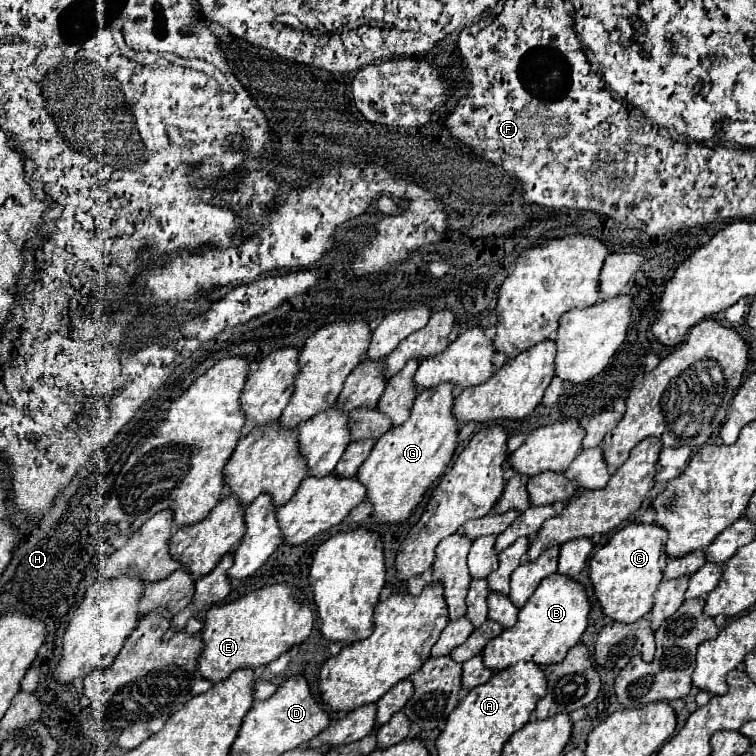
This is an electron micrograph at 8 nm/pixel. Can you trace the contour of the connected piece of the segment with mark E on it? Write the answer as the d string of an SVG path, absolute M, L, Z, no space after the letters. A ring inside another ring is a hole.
M290 583L266 585L232 603L214 605L204 615L204 629L200 633L204 651L198 659L198 671L218 683L240 667L256 669L268 665L290 647L306 641L312 623L310 603L296 599Z

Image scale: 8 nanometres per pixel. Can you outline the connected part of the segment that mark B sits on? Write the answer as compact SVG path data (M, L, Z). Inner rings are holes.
M554 573L538 585L538 589L520 609L516 625L504 629L498 637L486 643L486 649L482 651L484 663L494 671L506 669L518 661L534 661L538 665L558 663L566 657L568 649L580 641L588 627L588 615L590 601L586 587L568 575Z

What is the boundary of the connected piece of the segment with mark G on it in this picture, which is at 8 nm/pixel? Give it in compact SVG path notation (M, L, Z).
M450 381L436 385L434 389L422 389L414 399L408 421L400 427L386 431L374 445L370 457L362 463L356 477L368 489L368 501L372 501L374 521L402 523L410 517L416 505L422 501L426 489L444 473L458 445L460 423L452 413L454 385Z

